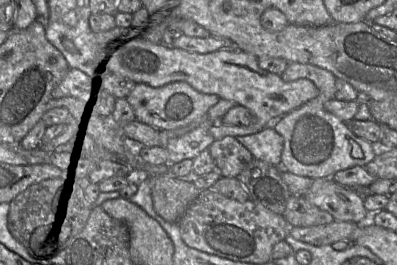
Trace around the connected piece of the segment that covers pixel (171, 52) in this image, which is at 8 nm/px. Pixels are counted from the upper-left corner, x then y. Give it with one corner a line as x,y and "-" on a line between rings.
141,40
97,43
97,66
114,79
129,79
136,84
160,88
169,83
186,82
195,90
234,101
254,113
254,122
248,126
231,126
220,122
211,125
215,140
255,134
285,114
290,113
319,94
318,88
308,79
285,82
271,72
260,68
258,58
237,49
207,54
174,49
166,45
151,46

